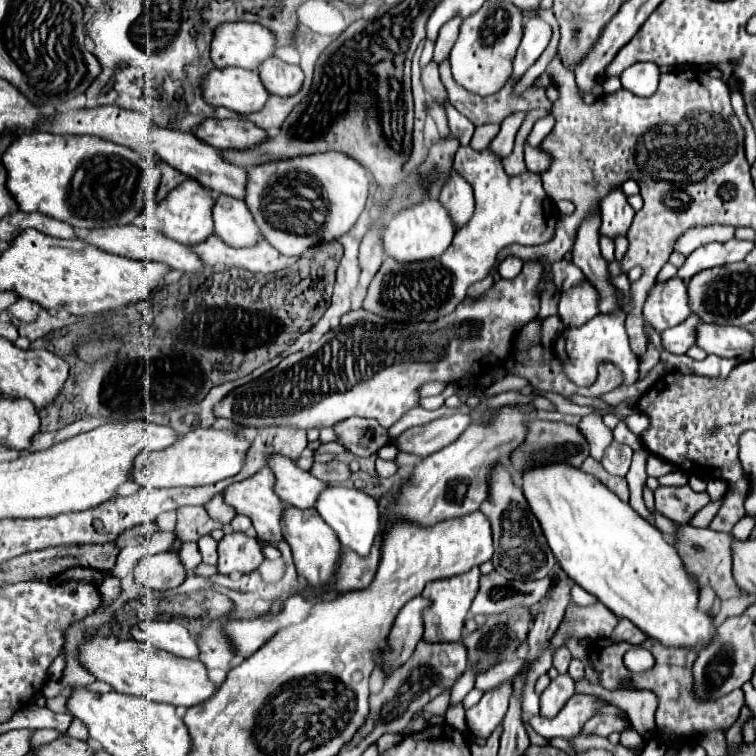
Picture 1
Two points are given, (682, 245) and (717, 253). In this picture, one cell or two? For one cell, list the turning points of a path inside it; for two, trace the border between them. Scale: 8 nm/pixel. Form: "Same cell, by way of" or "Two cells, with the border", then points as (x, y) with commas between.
Two cells, with the border (687, 257), (694, 250), (706, 244), (712, 242), (724, 243), (733, 239)

